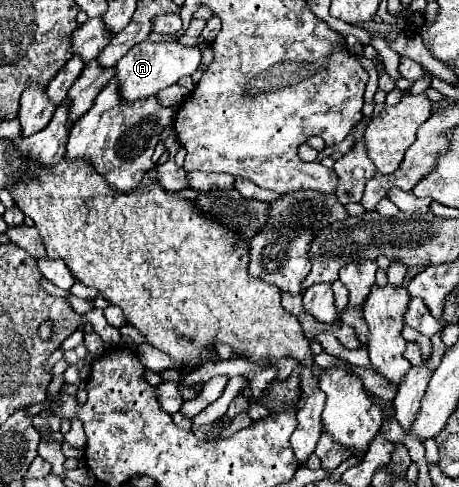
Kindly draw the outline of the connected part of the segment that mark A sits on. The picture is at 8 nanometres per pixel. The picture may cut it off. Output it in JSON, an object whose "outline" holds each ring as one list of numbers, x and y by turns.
{"outline":[[150,41,138,43,136,47,132,47,132,49,116,63,116,79,120,81,120,83,118,83,120,99,126,101,126,103,134,103,134,101,146,99,146,97,150,97,150,95,156,95,158,91,162,91,162,89,174,85,180,77,192,75,192,73,198,69,200,59,202,59,202,53,200,53,196,47,182,47,180,43,150,43]]}

